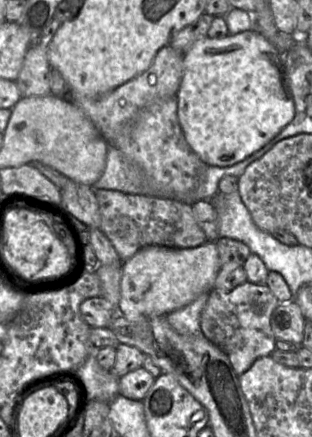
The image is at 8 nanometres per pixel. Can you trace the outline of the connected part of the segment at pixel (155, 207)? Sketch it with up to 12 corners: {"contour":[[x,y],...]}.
{"contour":[[95,190],[122,263],[208,241],[192,204]]}

